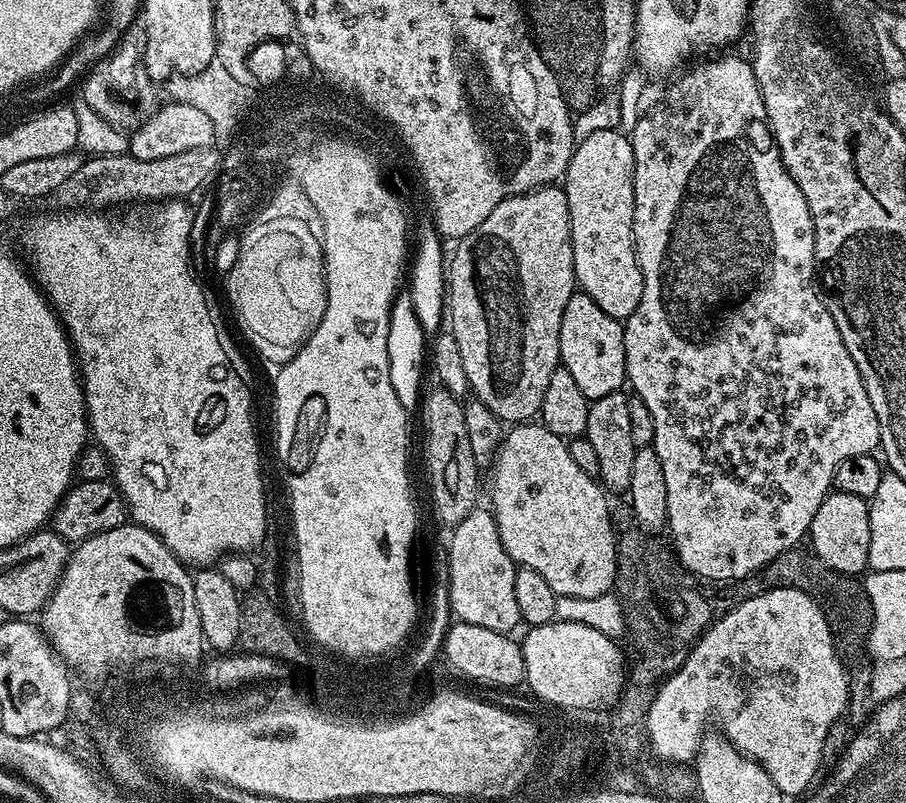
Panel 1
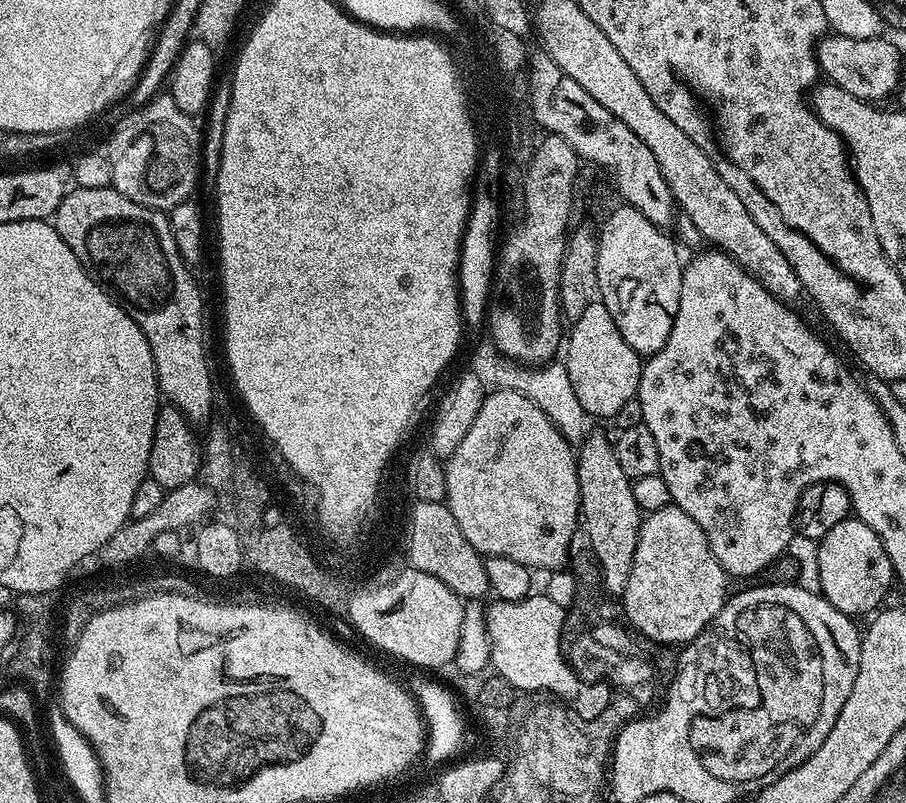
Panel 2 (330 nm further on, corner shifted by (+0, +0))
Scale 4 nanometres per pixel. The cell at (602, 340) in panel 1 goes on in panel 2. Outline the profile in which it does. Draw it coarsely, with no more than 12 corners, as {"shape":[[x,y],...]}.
{"shape":[[599,302],[571,321],[566,367],[589,417],[636,399],[641,356]]}

